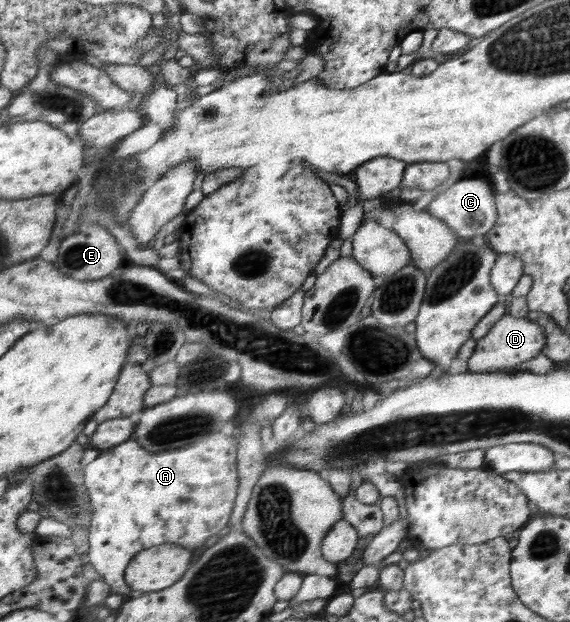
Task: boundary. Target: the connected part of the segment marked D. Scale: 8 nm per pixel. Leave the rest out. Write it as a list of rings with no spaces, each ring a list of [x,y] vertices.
[[[506,313],[490,331],[477,341],[474,354],[467,363],[469,372],[497,372],[503,368],[511,369],[521,362],[537,357],[546,346],[547,332],[537,321],[515,317]]]

